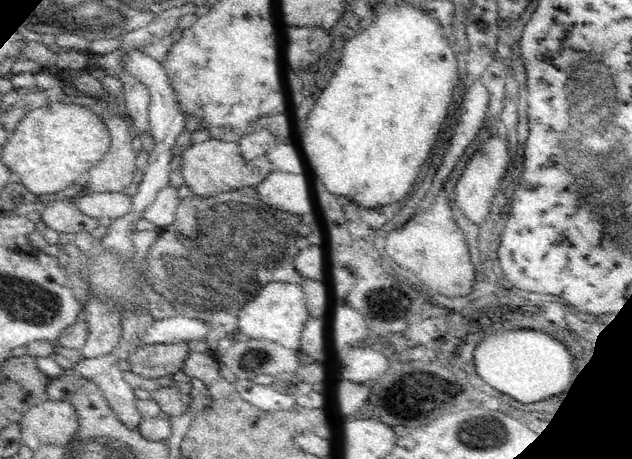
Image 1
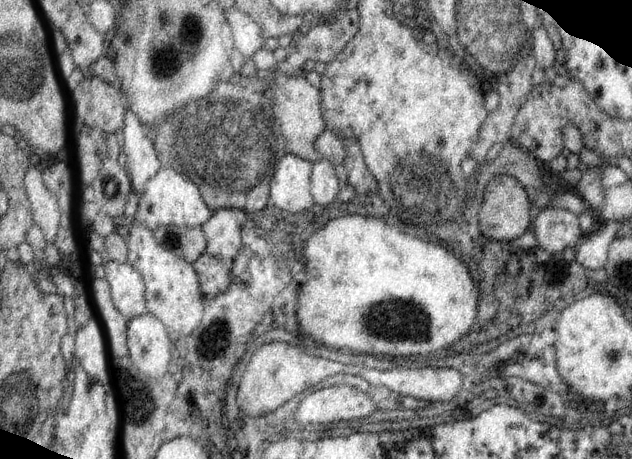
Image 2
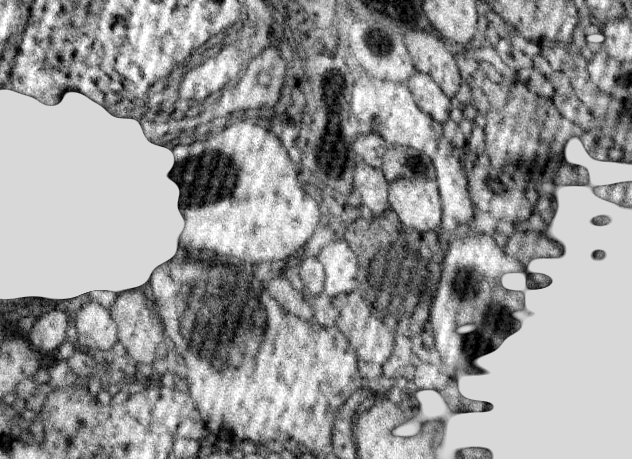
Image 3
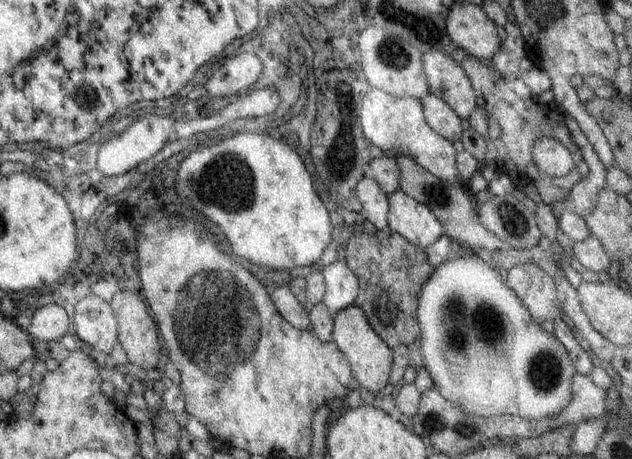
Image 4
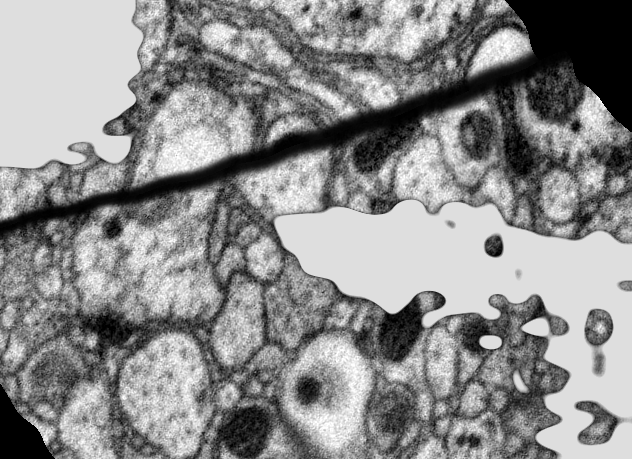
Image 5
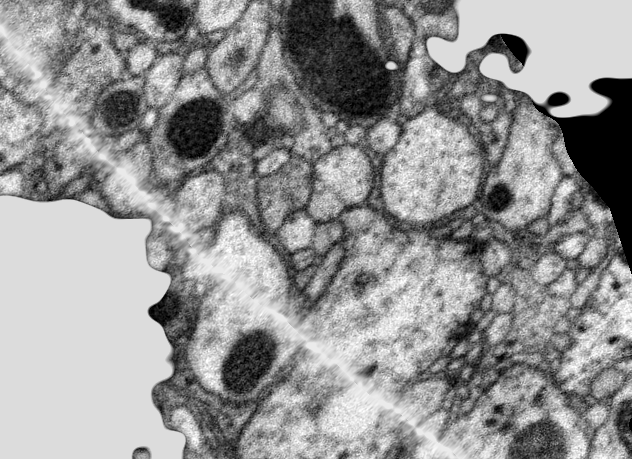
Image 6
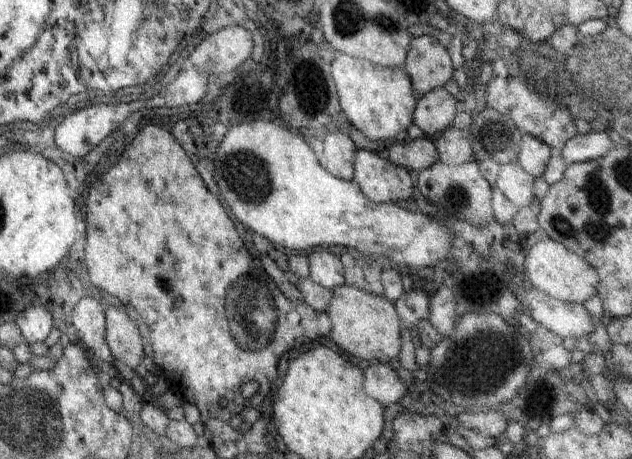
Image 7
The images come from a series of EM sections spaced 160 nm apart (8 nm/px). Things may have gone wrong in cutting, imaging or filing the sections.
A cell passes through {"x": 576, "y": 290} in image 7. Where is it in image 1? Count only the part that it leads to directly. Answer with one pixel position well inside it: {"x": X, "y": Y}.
{"x": 54, "y": 420}

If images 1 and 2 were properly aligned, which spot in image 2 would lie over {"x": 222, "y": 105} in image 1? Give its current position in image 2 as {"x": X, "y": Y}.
{"x": 364, "y": 101}

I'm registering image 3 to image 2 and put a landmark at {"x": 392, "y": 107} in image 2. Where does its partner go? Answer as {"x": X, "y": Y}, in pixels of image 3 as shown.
{"x": 287, "y": 376}

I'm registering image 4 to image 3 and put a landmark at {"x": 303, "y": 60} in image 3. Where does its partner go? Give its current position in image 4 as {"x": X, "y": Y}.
{"x": 324, "y": 76}

